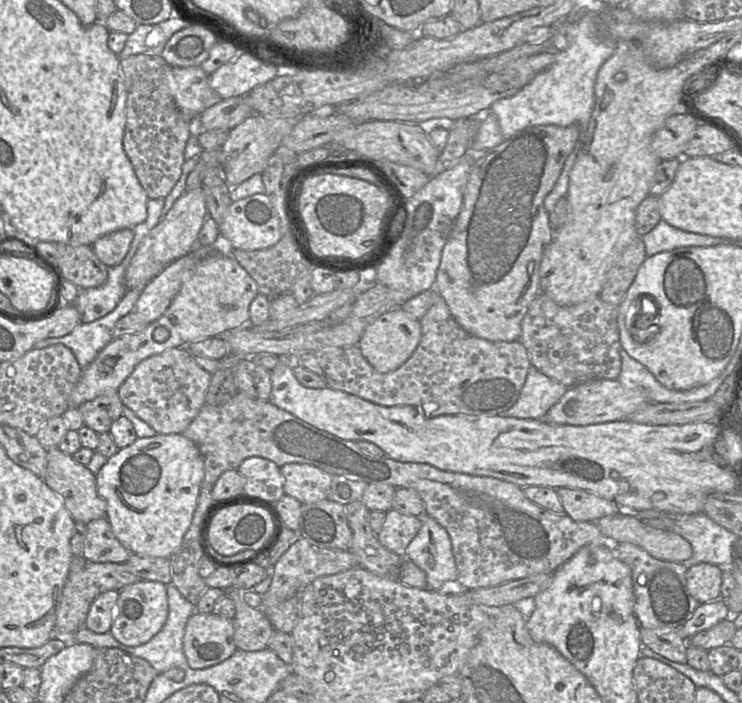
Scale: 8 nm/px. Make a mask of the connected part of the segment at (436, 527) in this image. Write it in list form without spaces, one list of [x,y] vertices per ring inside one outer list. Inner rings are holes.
[[[422,516],[422,526],[407,546],[405,557],[425,572],[430,590],[439,591],[446,582],[457,580],[449,534],[430,516]]]

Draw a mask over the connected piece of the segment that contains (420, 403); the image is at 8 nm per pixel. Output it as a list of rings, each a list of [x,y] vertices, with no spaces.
[[[437,295],[434,304],[429,308],[426,314],[420,320],[422,327],[422,336],[414,353],[396,370],[389,373],[377,372],[363,357],[360,349],[357,345],[344,346],[340,348],[323,348],[321,350],[314,350],[308,352],[302,352],[297,356],[297,364],[308,370],[316,373],[327,384],[327,386],[334,390],[344,391],[353,395],[356,395],[364,400],[381,406],[405,406],[410,405],[417,408],[420,414],[425,417],[433,418],[440,415],[467,415],[467,416],[480,416],[480,415],[500,415],[512,407],[519,398],[520,392],[524,386],[528,369],[531,365],[530,356],[520,341],[489,341],[478,338],[467,331],[465,331],[452,316],[446,302],[441,295]]]

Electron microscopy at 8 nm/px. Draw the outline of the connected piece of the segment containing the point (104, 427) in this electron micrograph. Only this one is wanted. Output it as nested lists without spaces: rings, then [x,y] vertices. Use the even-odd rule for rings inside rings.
[[[107,391],[91,401],[82,403],[80,410],[84,425],[93,429],[98,434],[109,432],[112,423],[122,413],[123,402],[118,391]]]

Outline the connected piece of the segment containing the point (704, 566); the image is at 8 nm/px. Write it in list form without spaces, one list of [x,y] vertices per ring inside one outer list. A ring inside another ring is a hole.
[[[699,563],[686,570],[690,594],[700,604],[721,598],[723,569],[711,563]]]

